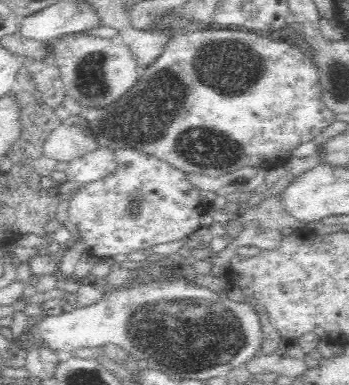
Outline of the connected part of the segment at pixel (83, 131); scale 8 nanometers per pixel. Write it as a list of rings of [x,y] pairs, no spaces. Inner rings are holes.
[[[81,114],[70,115],[51,132],[44,143],[43,155],[57,161],[71,161],[99,146],[90,121]]]

